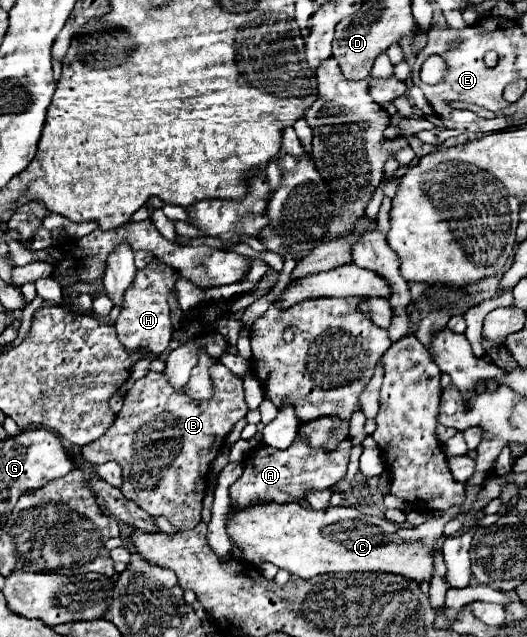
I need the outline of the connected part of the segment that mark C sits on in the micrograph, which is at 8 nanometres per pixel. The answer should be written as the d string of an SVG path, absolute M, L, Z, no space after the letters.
M253 503L245 509L231 505L227 535L251 565L273 563L303 579L321 573L383 571L423 583L431 581L433 573L433 557L429 553L431 537L427 537L425 523L413 529L401 529L397 523L365 515L357 507L315 511L299 503Z

